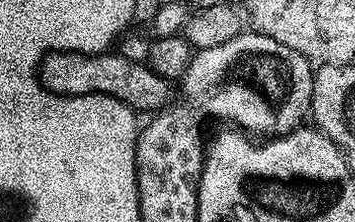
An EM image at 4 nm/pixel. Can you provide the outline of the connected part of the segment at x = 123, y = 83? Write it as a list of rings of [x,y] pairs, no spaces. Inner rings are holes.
[[[54,50],[44,55],[38,71],[40,83],[55,94],[108,94],[137,112],[159,112],[174,98],[174,86],[143,61],[123,58],[119,52],[79,54],[69,50]]]

